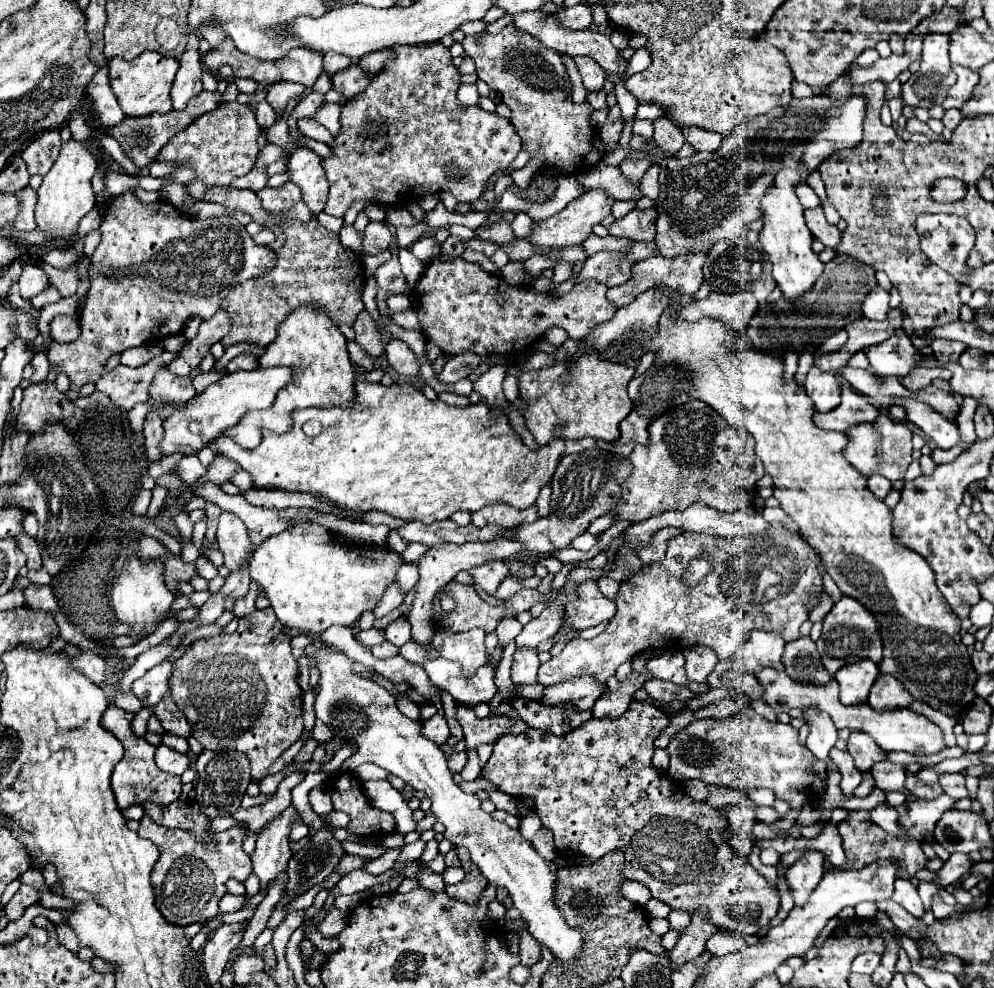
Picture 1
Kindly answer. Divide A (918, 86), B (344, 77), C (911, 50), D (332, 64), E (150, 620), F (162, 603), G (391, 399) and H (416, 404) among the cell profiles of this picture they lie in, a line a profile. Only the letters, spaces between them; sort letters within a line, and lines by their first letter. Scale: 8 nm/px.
A
B
C
D
E F
G H

